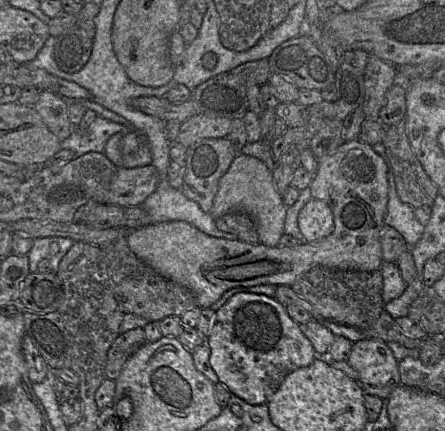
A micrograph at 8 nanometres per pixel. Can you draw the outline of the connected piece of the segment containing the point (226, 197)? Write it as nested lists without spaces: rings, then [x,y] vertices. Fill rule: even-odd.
[[[239,153],[219,182],[210,215],[216,219],[232,212],[245,212],[255,222],[261,244],[277,246],[284,234],[288,206],[274,186],[272,171],[259,159]]]

